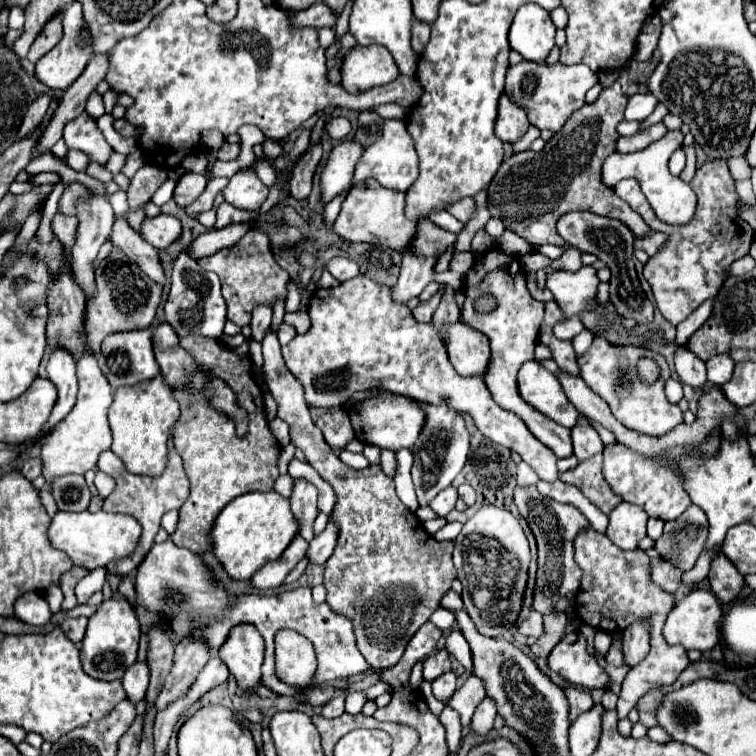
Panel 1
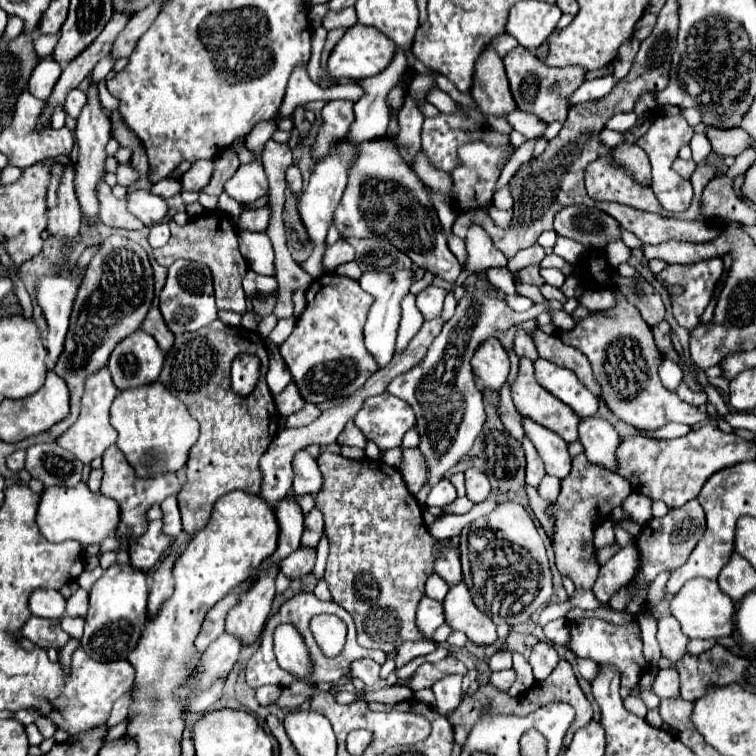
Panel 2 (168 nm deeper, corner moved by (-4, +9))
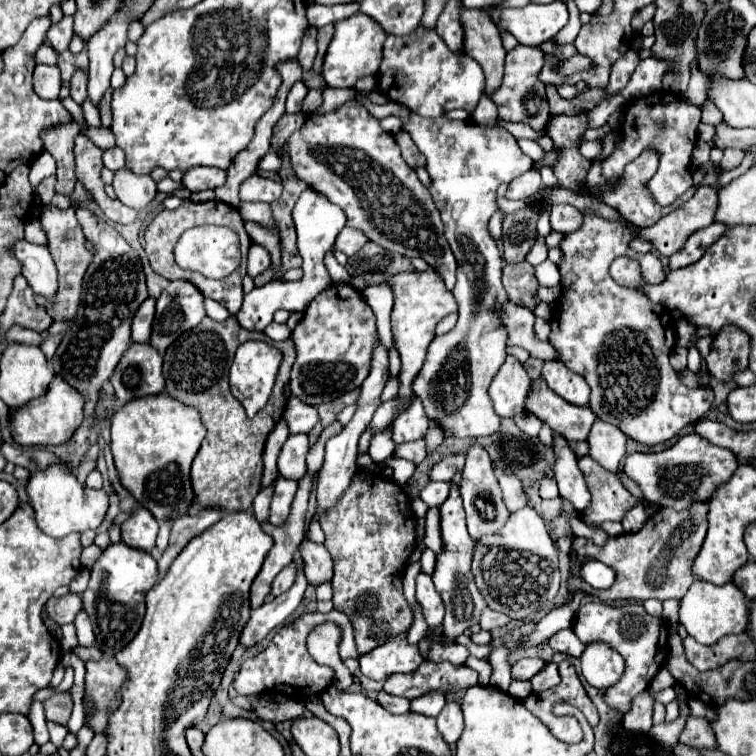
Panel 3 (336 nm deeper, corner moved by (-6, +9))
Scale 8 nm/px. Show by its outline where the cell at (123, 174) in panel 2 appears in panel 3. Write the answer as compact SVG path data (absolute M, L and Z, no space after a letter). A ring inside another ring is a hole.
M115 147L115 149L111 149L111 151L105 151L105 153L103 153L103 163L105 163L107 169L119 171L119 169L125 167L125 153L123 153L119 147Z

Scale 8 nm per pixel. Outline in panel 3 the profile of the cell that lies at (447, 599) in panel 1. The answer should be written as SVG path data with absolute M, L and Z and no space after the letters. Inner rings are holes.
M431 507L425 517L425 545L437 555L443 551L443 539L441 539L441 525L439 525L439 509Z

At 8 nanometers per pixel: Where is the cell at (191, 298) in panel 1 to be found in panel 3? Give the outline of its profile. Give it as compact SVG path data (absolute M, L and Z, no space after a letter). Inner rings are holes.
M175 279L163 289L157 299L157 313L153 325L151 345L165 353L165 349L183 333L197 327L205 313L203 293L195 289L195 285L187 279Z

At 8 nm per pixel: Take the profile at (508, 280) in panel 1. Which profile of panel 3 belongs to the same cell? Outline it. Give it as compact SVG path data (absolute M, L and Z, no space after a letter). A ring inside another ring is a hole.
M543 377L535 379L531 391L525 399L525 411L533 413L537 419L547 423L553 433L563 435L569 443L571 441L585 441L593 421L597 419L589 407L577 407L563 401L555 395Z

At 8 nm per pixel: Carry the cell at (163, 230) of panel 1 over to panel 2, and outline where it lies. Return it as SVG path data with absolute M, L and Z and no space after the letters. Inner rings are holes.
M145 189L129 191L127 197L125 197L125 201L127 201L127 209L135 217L139 217L145 225L159 223L167 215L167 203L165 203L165 199L153 195L151 191L145 191Z

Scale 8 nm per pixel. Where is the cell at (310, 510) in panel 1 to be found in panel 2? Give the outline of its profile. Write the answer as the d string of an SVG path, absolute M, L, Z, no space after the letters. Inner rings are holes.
M313 509L305 517L305 531L303 531L303 537L301 537L301 547L317 549L321 535L323 535L323 517L317 509Z

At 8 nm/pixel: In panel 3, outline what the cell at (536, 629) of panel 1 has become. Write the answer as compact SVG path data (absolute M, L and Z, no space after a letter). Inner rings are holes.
M571 628L555 633L549 639L549 645L553 648L553 651L567 653L571 657L579 657L583 653L583 649L585 649L585 645L575 637L575 633L571 631Z

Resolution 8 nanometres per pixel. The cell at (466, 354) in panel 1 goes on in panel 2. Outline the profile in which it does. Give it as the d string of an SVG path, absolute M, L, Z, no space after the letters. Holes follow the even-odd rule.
M487 339L473 355L473 373L485 389L499 391L507 381L509 367L509 357L495 339Z

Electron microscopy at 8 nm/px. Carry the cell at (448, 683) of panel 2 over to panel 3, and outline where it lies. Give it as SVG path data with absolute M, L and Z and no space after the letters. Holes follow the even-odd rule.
M449 699L443 711L437 715L437 727L449 745L453 745L459 739L463 731L463 711L455 699Z

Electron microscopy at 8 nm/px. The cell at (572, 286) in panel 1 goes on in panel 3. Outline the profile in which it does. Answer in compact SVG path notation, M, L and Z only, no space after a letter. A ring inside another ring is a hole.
M549 259L535 267L535 275L537 275L539 285L543 285L543 287L555 287L555 285L561 285L561 273L559 273L557 265L553 265Z

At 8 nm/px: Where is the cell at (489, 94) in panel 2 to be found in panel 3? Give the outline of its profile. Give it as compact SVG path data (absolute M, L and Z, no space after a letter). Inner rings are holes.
M463 9L465 55L475 59L485 73L485 95L491 97L503 81L505 49L491 15L481 9Z

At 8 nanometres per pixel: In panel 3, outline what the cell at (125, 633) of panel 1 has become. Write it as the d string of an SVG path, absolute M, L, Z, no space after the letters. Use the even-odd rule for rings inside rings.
M109 545L95 567L91 569L91 581L83 593L83 609L89 613L95 633L95 647L103 651L103 657L113 659L139 631L145 617L145 595L157 583L157 563L149 553L127 549L127 545Z

